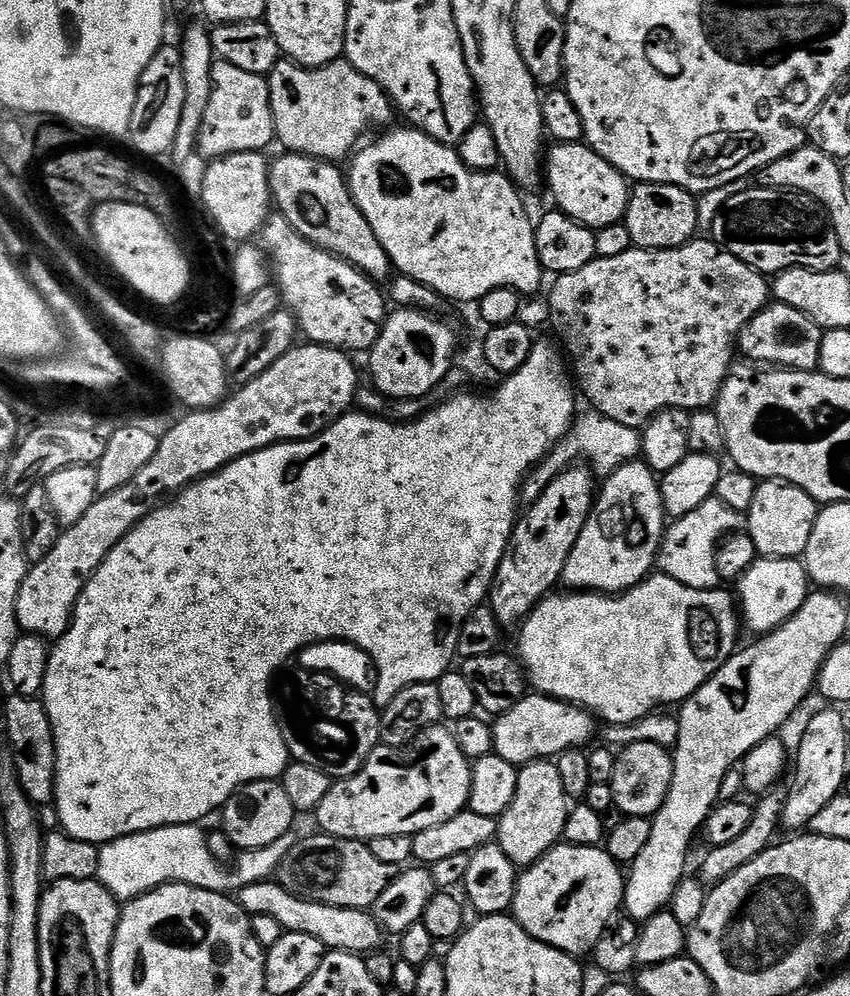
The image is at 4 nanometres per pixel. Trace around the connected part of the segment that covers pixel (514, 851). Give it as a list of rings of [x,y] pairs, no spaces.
[[[548,758],[531,760],[518,771],[518,786],[514,790],[514,802],[510,802],[510,806],[498,818],[495,843],[499,844],[506,858],[510,858],[510,862],[516,864],[517,869],[523,870],[529,864],[536,864],[550,849],[561,843],[569,807],[570,801],[562,786],[562,774],[558,774],[556,763]]]

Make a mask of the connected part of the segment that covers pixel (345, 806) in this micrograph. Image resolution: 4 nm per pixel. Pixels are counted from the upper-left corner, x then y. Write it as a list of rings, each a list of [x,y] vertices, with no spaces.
[[[437,726],[421,732],[411,744],[402,748],[381,746],[375,748],[366,758],[358,774],[337,780],[332,785],[330,794],[322,798],[316,807],[314,819],[320,823],[319,831],[325,836],[337,836],[339,840],[363,840],[383,838],[389,834],[416,836],[430,826],[438,826],[459,812],[465,811],[470,798],[472,764],[458,750],[458,742],[452,737],[447,727]]]

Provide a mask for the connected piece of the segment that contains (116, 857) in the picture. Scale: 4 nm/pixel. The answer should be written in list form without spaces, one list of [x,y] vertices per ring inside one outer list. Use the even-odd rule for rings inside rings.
[[[166,824],[162,828],[130,834],[112,840],[109,844],[101,844],[96,879],[120,902],[137,900],[142,894],[153,892],[163,884],[189,884],[202,890],[235,894],[254,882],[273,879],[282,858],[294,850],[298,839],[297,833],[290,831],[282,834],[282,838],[270,846],[245,848],[229,866],[210,854],[208,838],[205,829],[202,829],[200,824]]]

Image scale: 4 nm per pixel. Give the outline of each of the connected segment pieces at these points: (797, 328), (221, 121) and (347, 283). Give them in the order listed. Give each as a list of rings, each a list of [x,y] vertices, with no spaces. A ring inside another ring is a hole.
[[[779,302],[769,303],[740,332],[738,352],[757,360],[760,366],[775,366],[780,370],[810,372],[820,367],[820,351],[825,329],[819,328],[802,310]]]
[[[217,59],[212,67],[210,106],[206,108],[206,118],[200,131],[199,155],[204,155],[205,161],[211,162],[220,156],[239,152],[264,152],[267,144],[275,140],[276,127],[267,79]]]
[[[273,215],[262,229],[263,236],[262,247],[268,253],[274,283],[280,290],[287,311],[296,315],[296,326],[303,339],[313,344],[324,344],[328,348],[339,348],[349,354],[367,353],[374,346],[386,319],[386,296],[381,285],[366,273],[359,272],[350,262],[314,246],[306,237],[298,234],[294,226],[290,226],[285,216]]]

